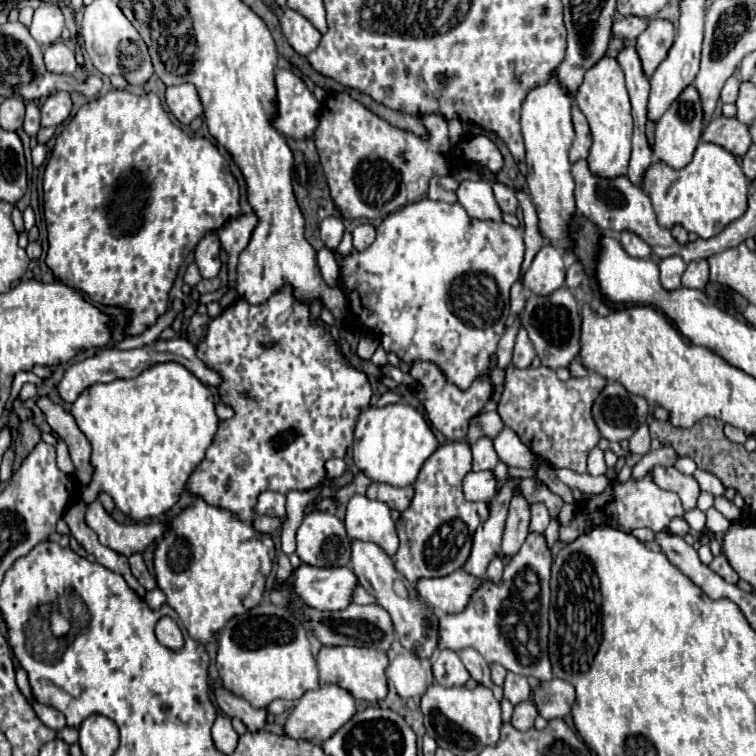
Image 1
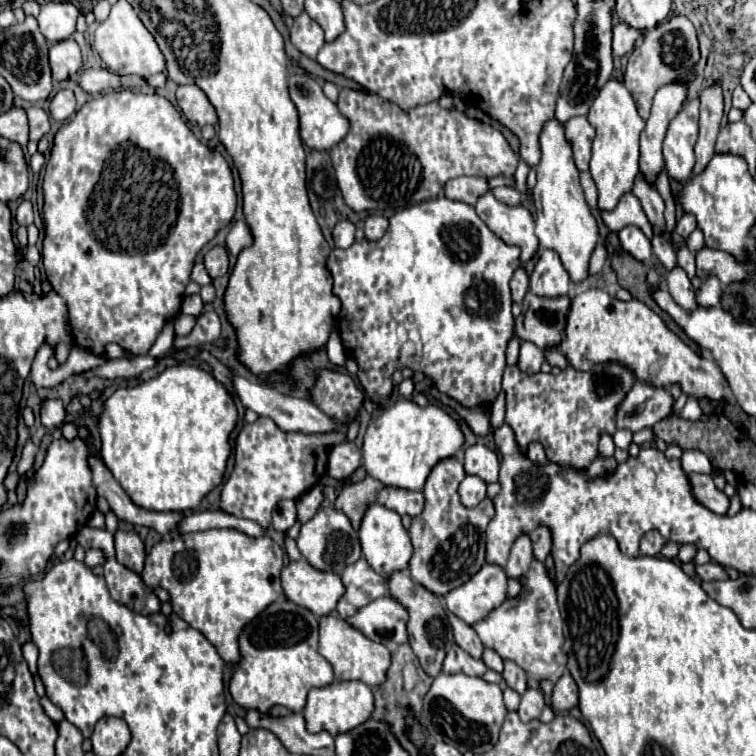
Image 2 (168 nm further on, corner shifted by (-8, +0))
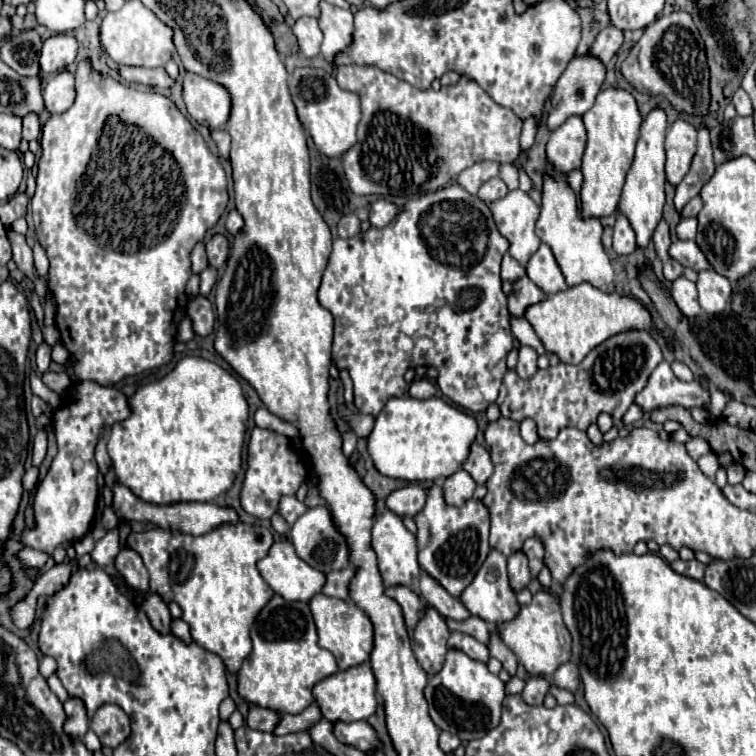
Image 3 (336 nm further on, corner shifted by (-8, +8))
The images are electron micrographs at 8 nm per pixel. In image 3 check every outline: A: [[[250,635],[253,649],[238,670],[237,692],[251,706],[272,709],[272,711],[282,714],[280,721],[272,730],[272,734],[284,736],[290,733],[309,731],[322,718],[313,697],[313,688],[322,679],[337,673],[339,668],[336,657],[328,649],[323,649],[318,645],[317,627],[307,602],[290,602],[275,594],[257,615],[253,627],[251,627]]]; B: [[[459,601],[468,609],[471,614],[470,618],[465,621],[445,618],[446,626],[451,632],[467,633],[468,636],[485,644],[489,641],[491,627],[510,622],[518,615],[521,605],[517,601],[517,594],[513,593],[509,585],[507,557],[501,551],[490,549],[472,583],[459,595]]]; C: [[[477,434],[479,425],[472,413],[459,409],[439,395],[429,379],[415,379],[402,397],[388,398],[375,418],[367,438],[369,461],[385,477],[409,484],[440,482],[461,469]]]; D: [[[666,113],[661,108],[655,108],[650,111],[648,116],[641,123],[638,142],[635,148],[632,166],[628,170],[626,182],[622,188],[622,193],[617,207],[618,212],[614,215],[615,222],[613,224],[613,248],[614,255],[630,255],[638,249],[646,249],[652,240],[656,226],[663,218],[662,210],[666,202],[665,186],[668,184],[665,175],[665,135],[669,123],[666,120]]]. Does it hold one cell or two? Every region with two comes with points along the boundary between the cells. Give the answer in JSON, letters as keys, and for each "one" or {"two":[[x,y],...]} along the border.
{"A":{"two":[[314,702],[300,712],[295,714],[284,713],[282,715]]},"B":{"two":[[471,615],[474,614],[483,618],[490,627]]},"C":{"two":[[407,393],[413,398],[420,399],[438,394]]},"D":{"two":[[618,212],[625,217],[631,226],[637,247]]}}

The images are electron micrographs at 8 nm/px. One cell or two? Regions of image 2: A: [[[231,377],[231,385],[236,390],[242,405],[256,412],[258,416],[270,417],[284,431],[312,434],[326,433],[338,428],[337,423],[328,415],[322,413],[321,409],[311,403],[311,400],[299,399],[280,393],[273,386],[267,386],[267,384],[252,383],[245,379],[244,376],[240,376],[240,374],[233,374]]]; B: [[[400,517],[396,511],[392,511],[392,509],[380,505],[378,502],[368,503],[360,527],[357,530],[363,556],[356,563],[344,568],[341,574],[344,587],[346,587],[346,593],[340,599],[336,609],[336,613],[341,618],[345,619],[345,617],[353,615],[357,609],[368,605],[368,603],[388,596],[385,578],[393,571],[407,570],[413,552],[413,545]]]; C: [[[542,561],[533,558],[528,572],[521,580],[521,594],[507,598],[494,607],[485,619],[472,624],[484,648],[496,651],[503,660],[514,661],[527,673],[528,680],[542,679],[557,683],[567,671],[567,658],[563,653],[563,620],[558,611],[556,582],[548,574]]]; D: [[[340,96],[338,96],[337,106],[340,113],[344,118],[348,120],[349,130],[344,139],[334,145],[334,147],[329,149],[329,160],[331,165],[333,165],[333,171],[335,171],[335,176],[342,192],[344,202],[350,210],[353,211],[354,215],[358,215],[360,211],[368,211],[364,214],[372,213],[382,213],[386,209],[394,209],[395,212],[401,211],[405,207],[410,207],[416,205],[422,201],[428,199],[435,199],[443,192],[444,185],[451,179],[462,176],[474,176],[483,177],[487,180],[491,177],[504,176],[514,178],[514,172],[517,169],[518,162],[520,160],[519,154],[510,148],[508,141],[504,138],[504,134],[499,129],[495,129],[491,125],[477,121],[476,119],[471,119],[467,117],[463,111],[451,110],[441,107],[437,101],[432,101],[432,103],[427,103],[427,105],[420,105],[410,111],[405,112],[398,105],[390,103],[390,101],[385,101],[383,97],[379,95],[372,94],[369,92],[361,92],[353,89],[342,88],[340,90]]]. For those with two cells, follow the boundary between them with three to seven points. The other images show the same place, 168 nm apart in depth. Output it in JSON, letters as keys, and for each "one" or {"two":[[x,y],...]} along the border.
{"A":"one","B":{"two":[[363,555],[365,560],[384,578]]},"C":"one","D":"one"}

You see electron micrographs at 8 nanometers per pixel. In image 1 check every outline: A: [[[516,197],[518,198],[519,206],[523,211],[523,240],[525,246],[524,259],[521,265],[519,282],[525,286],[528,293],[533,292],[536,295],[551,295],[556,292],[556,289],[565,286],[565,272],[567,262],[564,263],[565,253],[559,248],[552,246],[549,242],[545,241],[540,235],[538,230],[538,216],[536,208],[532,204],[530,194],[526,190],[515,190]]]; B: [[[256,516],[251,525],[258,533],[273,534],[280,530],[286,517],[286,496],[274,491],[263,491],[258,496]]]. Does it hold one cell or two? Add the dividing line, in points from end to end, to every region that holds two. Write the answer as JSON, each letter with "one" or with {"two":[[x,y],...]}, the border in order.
{"A":{"two":[[546,241],[533,256],[531,263],[522,275],[522,282]]},"B":{"two":[[256,515],[266,514],[284,519]]}}

